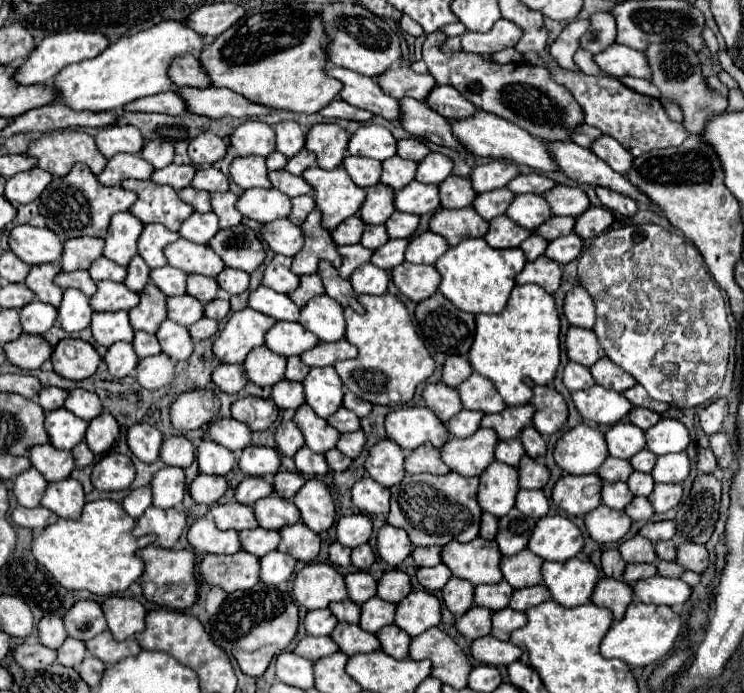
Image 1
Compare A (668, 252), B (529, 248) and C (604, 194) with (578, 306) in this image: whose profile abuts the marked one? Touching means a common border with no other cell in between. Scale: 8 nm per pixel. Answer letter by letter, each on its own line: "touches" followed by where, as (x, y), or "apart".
A: touches (592, 302)
B: apart
C: apart

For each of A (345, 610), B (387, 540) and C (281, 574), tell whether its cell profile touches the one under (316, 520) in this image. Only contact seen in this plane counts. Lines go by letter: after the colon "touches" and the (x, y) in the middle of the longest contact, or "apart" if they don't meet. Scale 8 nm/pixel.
A: apart
B: apart
C: apart

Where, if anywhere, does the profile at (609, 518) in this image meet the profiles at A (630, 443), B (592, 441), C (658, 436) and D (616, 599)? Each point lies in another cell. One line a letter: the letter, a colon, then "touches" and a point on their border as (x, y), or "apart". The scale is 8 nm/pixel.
A: apart
B: apart
C: apart
D: apart

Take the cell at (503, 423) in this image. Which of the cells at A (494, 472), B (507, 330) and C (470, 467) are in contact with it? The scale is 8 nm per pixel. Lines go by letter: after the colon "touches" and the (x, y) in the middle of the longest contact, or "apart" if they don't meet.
A: apart
B: touches (517, 406)
C: touches (492, 430)

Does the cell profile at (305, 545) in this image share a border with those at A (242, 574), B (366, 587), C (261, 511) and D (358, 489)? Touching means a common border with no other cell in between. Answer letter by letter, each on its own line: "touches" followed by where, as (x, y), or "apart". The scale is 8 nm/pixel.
A: apart
B: apart
C: touches (289, 524)
D: apart

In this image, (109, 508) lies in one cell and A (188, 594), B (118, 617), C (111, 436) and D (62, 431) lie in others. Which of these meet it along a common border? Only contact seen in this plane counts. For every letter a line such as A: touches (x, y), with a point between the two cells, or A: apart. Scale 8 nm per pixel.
A: touches (141, 558)
B: touches (116, 593)
C: apart
D: apart

